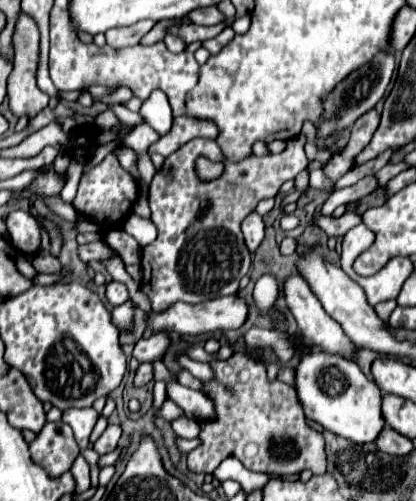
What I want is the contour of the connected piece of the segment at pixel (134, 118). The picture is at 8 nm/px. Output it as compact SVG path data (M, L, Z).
M111 103L108 104L108 107L123 123L128 125L139 125L144 123L143 118L138 112L132 112L121 104Z

